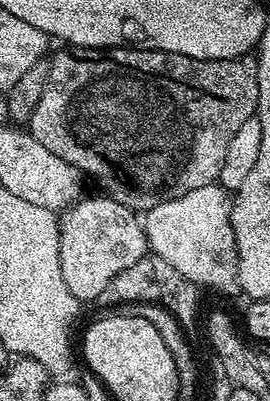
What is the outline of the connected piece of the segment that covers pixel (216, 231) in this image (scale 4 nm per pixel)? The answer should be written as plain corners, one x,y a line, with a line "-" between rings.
215,182
190,190
180,198
170,199
168,203
160,203
158,220
162,220
162,228
170,224
170,248
166,248
166,232
158,232
158,224
150,224
154,216
144,212
142,221
147,245
155,255
170,262
184,278
188,278
199,288
212,288
218,292
237,295
240,290
238,251
231,224
231,202
229,191

